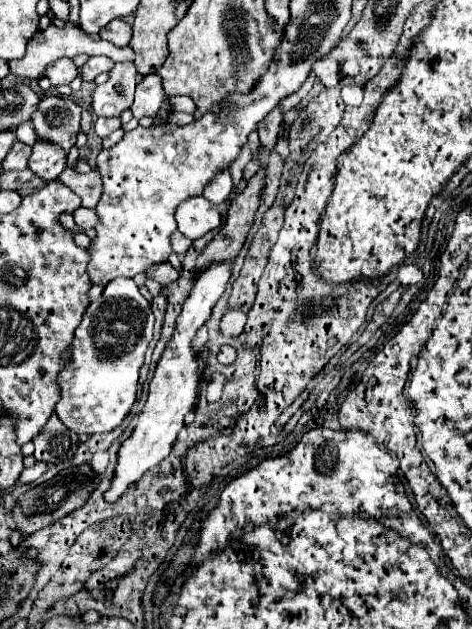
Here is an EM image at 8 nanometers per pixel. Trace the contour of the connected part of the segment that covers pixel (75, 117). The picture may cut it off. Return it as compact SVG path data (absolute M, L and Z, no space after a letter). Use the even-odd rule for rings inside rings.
M45 95L39 103L37 115L33 115L33 127L39 139L53 139L61 147L75 145L79 133L81 107L73 99L63 99L61 95Z

